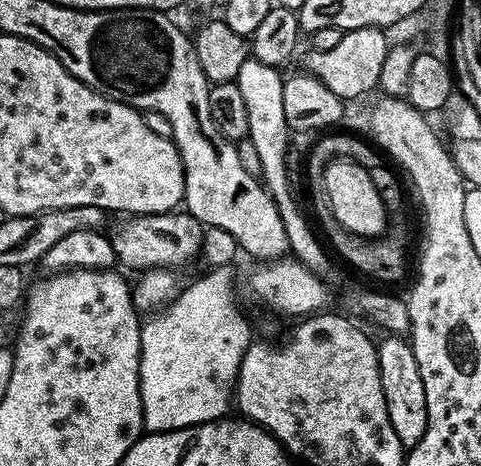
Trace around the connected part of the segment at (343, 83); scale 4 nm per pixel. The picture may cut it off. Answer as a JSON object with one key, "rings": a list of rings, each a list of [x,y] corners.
{"rings":[[[380,26],[344,31],[335,48],[310,53],[304,69],[323,80],[323,84],[327,84],[327,88],[331,88],[331,92],[335,92],[335,96],[342,100],[357,98],[368,90],[376,91],[379,72],[383,69],[383,60],[387,60],[387,52],[391,45],[390,39],[385,39],[385,34],[386,31]]]}

